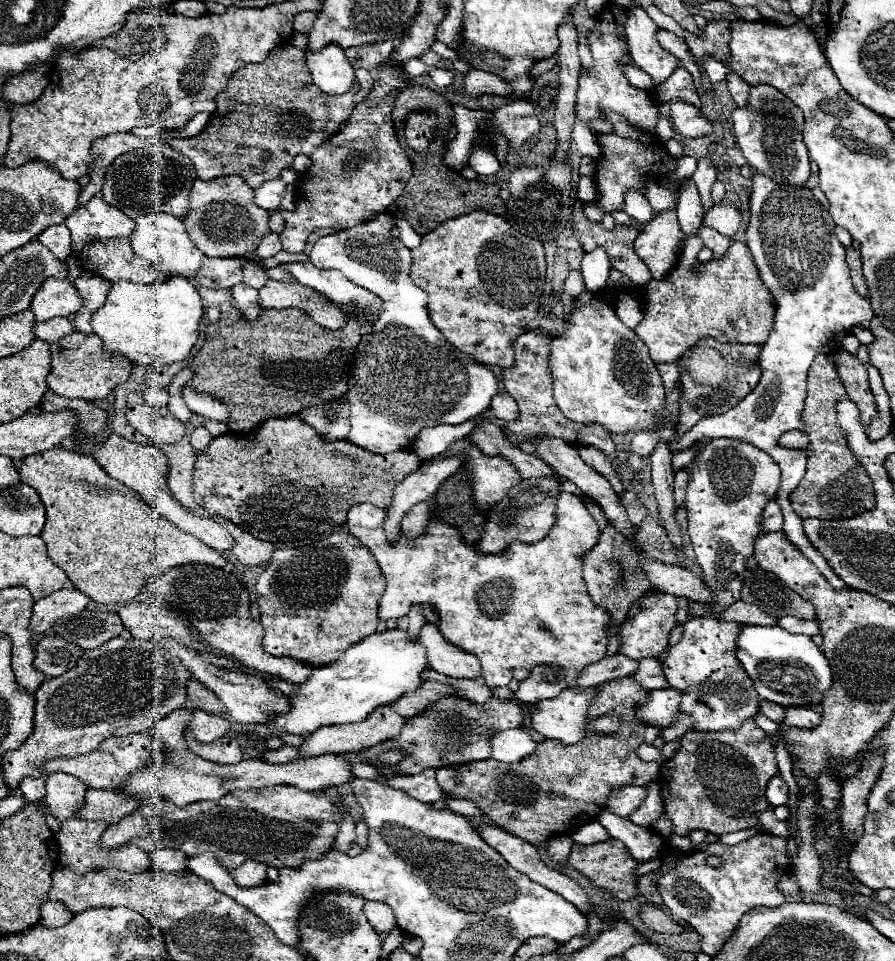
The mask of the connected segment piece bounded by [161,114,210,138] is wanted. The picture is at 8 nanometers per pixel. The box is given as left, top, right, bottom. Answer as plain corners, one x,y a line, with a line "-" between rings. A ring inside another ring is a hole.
196,114
188,124
186,124
186,128
182,128
182,130
167,130
165,131
161,137
162,138
192,138
192,136
196,136
196,134
200,134
202,130
204,130
204,126
208,124
208,120
210,120
210,114

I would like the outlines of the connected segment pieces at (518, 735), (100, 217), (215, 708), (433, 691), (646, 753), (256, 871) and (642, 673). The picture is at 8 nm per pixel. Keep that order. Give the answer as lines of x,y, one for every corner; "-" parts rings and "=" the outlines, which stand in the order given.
522,728
502,730
490,738
490,744
492,744
492,758
508,764
520,762
522,758
530,756
536,750
536,742
=
100,194
92,198
82,210
74,210
66,220
66,228
72,234
72,252
82,252
84,246
100,240
112,238
128,238
134,230
134,220
128,218
124,212
114,210
106,202
98,200
=
190,680
188,686
188,706
190,708
202,708
202,710
208,710
208,712
214,712
214,714
224,714
226,708
222,706
222,702
218,700
218,696
208,690
204,684
200,684
198,680
=
426,680
418,692
412,692
412,694
406,694
404,698
398,698
392,704
392,710
404,718
412,718
412,716
426,712
434,702
438,702
438,698
444,698
444,696
458,696
458,692
450,684
=
642,744
642,746
638,748
638,756
640,756
642,760
658,762
658,760
660,760
660,750
654,748
654,746
650,746
650,744
=
244,862
232,872
232,876
240,886
246,886
246,888
258,886
266,880
266,866
260,862
=
644,658
644,660
640,660
640,666
638,666
634,678
646,690
656,690
656,688
666,688
668,686
668,682
664,678
662,662
658,658

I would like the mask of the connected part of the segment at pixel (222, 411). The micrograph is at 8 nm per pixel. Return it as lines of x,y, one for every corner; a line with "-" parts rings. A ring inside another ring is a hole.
186,390
186,404
190,410
194,410
198,416
206,416
210,420
216,420
216,422
224,422
228,426
228,408
222,406
220,400
208,396
208,394
198,394
194,390

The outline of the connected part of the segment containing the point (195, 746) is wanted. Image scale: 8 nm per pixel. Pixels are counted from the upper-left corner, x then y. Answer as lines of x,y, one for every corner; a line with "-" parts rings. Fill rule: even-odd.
224,736
212,744
202,744
202,742
194,742
194,738
186,738
186,744
192,752
196,752
198,756
202,756
204,760
210,760
210,762
218,762
218,764
238,764
242,758
244,758
244,752
238,744
238,740
230,736

